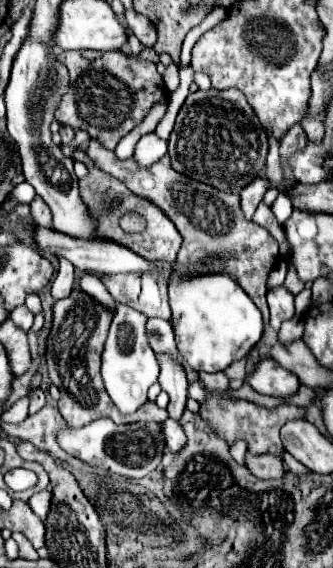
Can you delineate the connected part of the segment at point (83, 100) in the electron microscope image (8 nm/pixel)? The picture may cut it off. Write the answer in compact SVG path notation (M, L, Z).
M53 51L53 55L69 69L71 79L69 91L57 105L55 119L61 125L87 131L105 149L115 149L121 137L143 123L155 103L167 101L165 83L155 63L137 63L121 51L107 51L95 61L87 61L79 51Z

